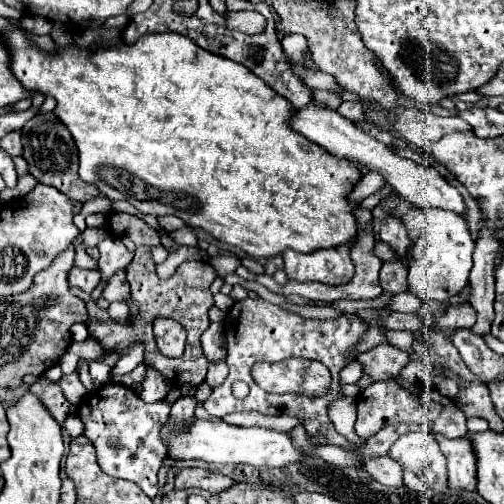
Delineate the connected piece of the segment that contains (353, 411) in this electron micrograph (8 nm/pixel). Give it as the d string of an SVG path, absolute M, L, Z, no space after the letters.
M341 398L335 400L335 404L329 408L329 418L335 424L335 428L339 428L339 432L355 442L355 444L363 444L363 440L355 434L353 424L355 424L355 416L357 416L357 408L355 408L355 398Z

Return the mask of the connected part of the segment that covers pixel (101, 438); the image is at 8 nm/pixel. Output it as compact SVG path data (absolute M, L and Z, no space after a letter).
M107 382L105 386L85 394L79 404L79 418L85 424L85 436L97 448L97 462L105 474L135 482L149 498L157 494L157 472L167 460L167 448L159 438L159 426L167 418L171 404L157 400L153 404L143 402L133 388Z

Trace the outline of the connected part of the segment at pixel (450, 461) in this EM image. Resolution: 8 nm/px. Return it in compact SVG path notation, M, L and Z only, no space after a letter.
M437 434L437 444L441 454L447 460L447 474L449 474L449 488L467 488L475 490L475 454L471 454L471 444L467 438L449 440Z

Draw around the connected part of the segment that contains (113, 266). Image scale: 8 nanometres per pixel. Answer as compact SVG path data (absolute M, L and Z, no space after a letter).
M119 236L105 238L97 248L101 252L99 270L101 270L103 278L111 278L117 270L123 270L133 260L133 254L123 246Z

